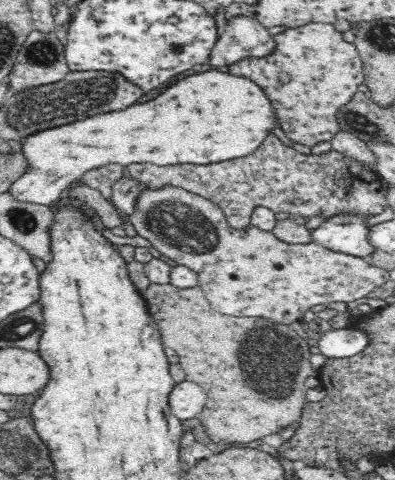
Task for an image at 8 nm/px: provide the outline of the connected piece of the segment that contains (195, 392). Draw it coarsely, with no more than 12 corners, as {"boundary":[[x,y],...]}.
{"boundary":[[196,383],[174,386],[168,401],[182,420],[202,411],[206,393]]}

